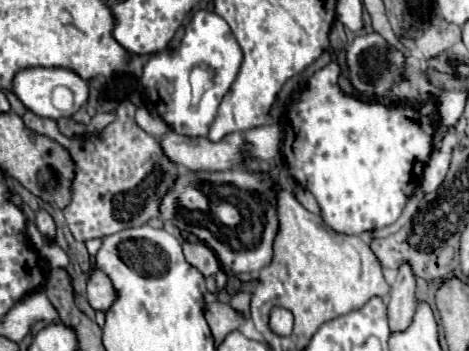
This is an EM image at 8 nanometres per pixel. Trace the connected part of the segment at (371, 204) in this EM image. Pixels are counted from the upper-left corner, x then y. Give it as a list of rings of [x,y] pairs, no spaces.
[[[329,62],[309,80],[309,88],[291,100],[283,124],[283,154],[289,164],[291,176],[315,196],[325,226],[339,234],[361,234],[385,228],[401,216],[409,196],[415,192],[421,180],[417,168],[425,168],[431,156],[437,112],[433,104],[395,108],[377,102],[365,104],[361,100],[345,96],[339,90],[337,80],[339,66],[337,62]]]

